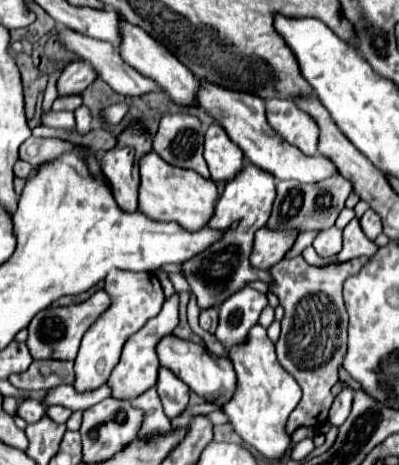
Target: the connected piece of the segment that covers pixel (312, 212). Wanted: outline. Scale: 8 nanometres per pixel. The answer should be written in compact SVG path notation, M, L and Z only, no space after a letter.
M340 174L324 180L324 182L316 182L316 184L298 184L298 182L278 182L278 196L274 200L274 208L270 214L270 220L266 224L266 228L270 230L298 230L308 232L308 230L328 230L334 226L340 210L344 208L346 198L352 194L352 184L342 178Z

